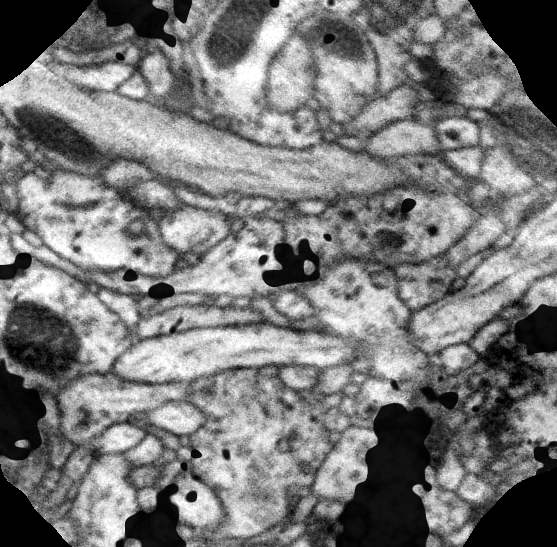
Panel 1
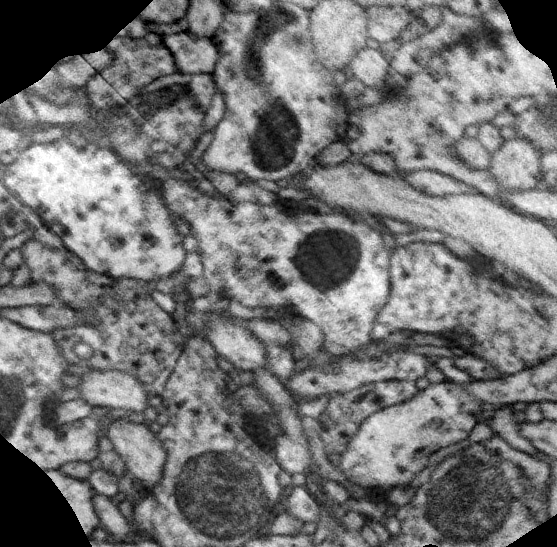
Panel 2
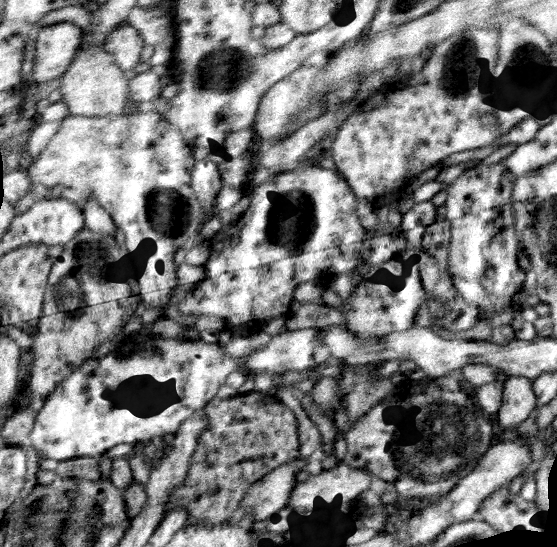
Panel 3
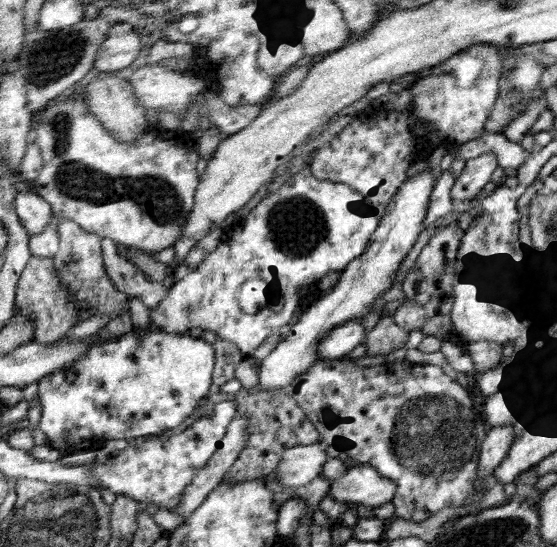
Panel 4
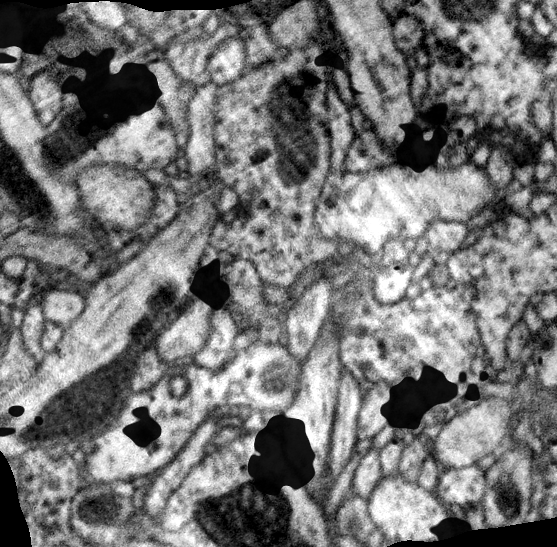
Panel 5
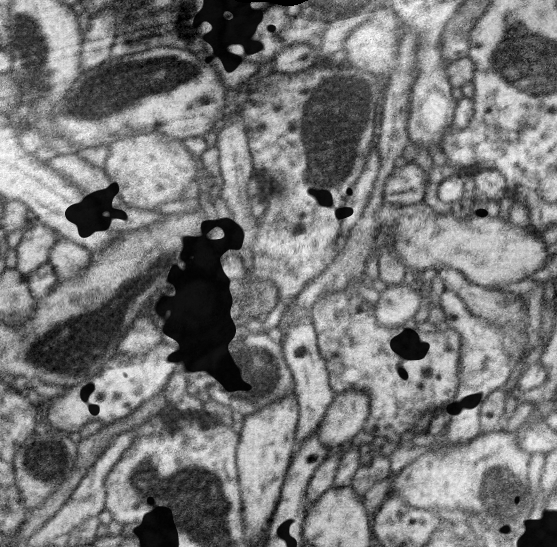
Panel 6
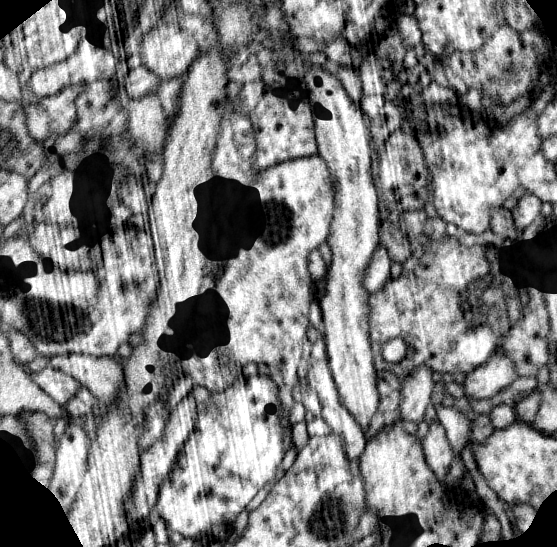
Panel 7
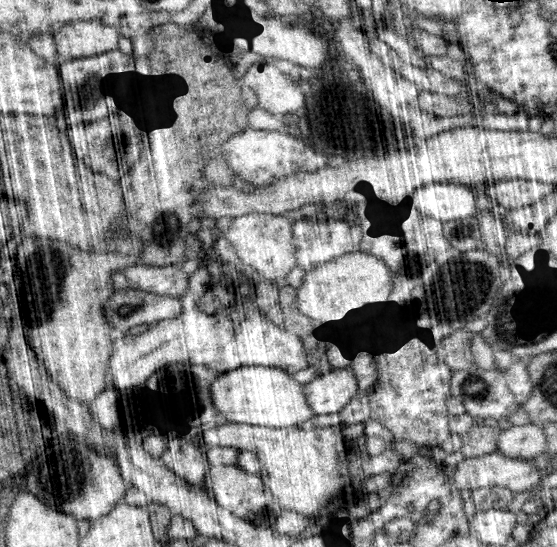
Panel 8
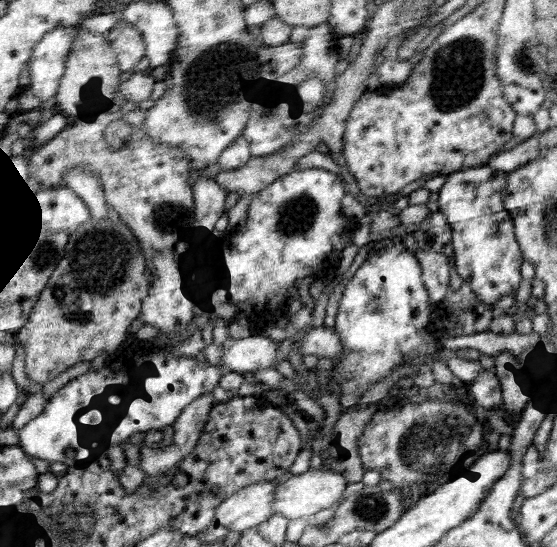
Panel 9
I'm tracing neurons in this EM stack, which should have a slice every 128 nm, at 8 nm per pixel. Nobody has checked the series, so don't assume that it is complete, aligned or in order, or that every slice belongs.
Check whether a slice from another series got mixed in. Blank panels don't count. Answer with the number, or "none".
8

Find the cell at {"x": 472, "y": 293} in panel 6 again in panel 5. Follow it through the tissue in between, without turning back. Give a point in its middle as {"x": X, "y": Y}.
{"x": 447, "y": 236}

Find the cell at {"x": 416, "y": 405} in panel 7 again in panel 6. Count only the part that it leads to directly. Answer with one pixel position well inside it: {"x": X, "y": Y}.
{"x": 349, "y": 413}

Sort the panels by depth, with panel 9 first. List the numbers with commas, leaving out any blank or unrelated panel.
9, 3, 2, 4, 7, 1, 5, 6

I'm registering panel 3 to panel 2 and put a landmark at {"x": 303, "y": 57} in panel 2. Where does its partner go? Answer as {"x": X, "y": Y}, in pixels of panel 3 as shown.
{"x": 108, "y": 138}

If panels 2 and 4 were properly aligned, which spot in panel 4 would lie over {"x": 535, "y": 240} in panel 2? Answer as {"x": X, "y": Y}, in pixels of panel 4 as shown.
{"x": 386, "y": 38}

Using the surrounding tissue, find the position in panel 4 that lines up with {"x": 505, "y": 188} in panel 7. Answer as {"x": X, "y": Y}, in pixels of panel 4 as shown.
{"x": 510, "y": 344}

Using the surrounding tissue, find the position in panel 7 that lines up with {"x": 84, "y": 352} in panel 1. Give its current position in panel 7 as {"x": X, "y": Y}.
{"x": 350, "y": 470}

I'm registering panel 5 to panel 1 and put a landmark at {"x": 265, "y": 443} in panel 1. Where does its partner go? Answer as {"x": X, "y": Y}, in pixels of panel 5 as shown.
{"x": 428, "y": 355}

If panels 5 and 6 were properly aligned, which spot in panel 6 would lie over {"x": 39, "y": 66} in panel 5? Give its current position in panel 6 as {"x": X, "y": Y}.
{"x": 102, "y": 10}

